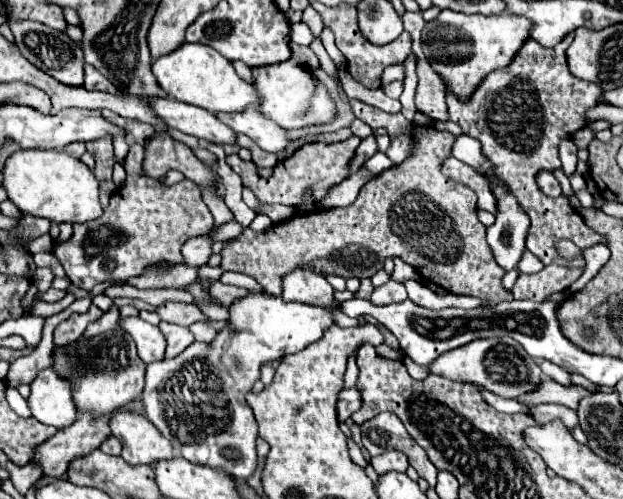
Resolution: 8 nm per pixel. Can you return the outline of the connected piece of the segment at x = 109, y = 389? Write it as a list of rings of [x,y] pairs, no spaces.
[[[116,327],[114,331],[106,331],[98,337],[78,339],[68,347],[58,347],[54,353],[54,371],[72,383],[72,397],[78,411],[100,415],[142,395],[146,365],[136,353],[134,339],[122,327]]]

